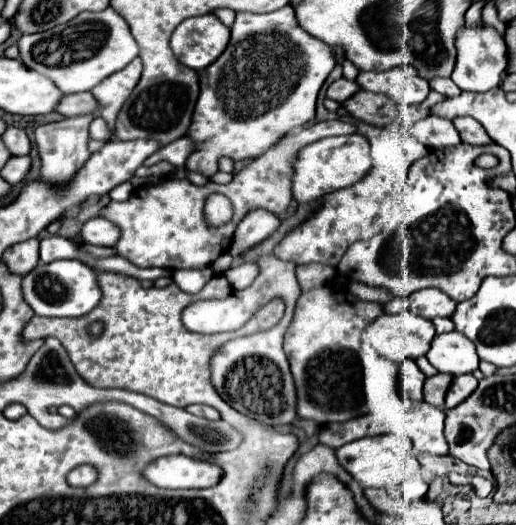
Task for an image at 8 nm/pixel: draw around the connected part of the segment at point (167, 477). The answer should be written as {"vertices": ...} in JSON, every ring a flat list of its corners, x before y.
{"vertices":[[162,456,146,464,144,478,160,488,210,488,222,480,222,468,188,456]]}

